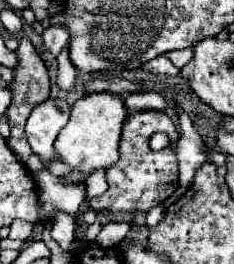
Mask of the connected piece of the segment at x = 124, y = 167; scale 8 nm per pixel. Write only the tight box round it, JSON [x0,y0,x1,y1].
[90,110,178,212]

